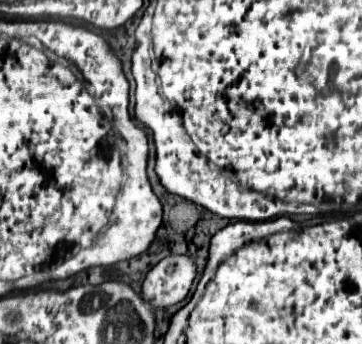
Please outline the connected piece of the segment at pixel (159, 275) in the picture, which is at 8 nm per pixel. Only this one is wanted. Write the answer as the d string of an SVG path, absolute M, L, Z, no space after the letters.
M170 255L148 271L140 289L142 299L150 303L152 309L172 307L186 299L194 277L196 265L190 257Z

